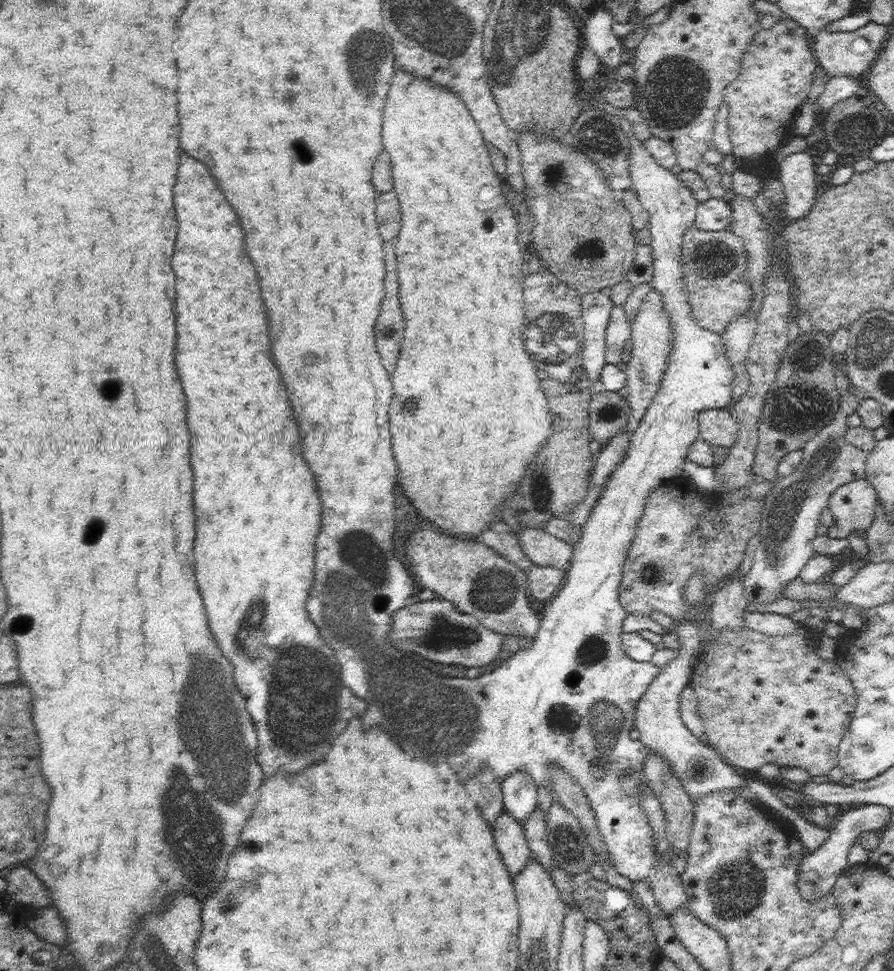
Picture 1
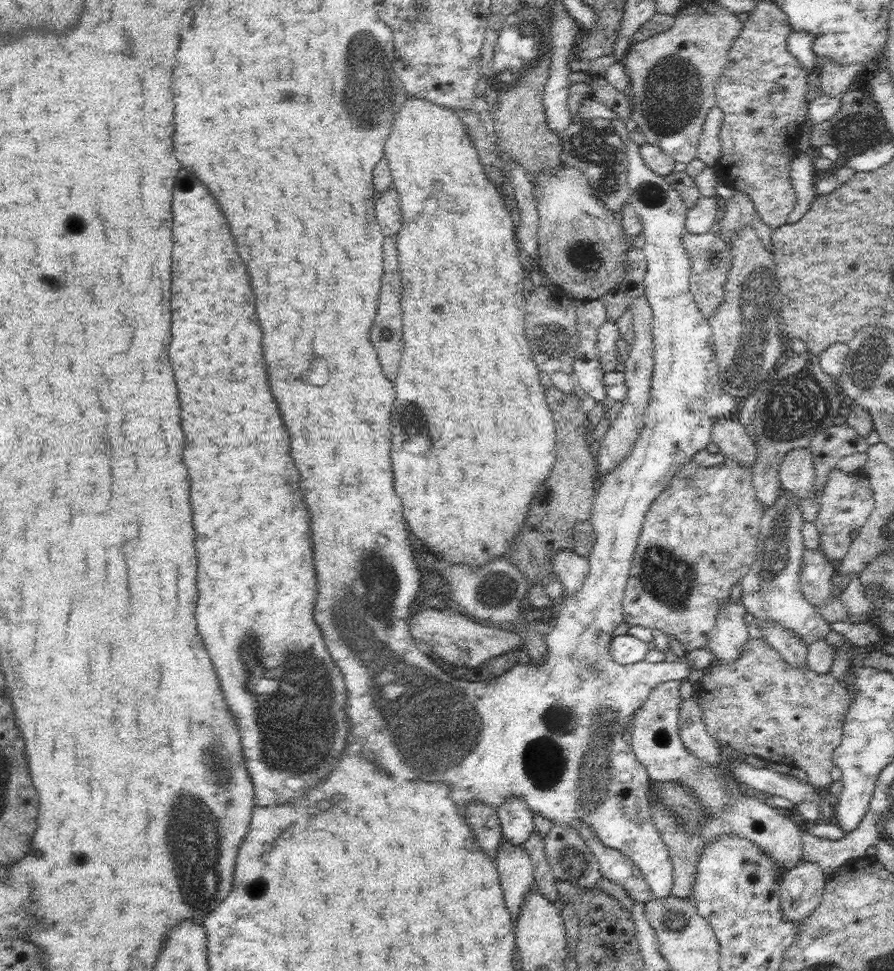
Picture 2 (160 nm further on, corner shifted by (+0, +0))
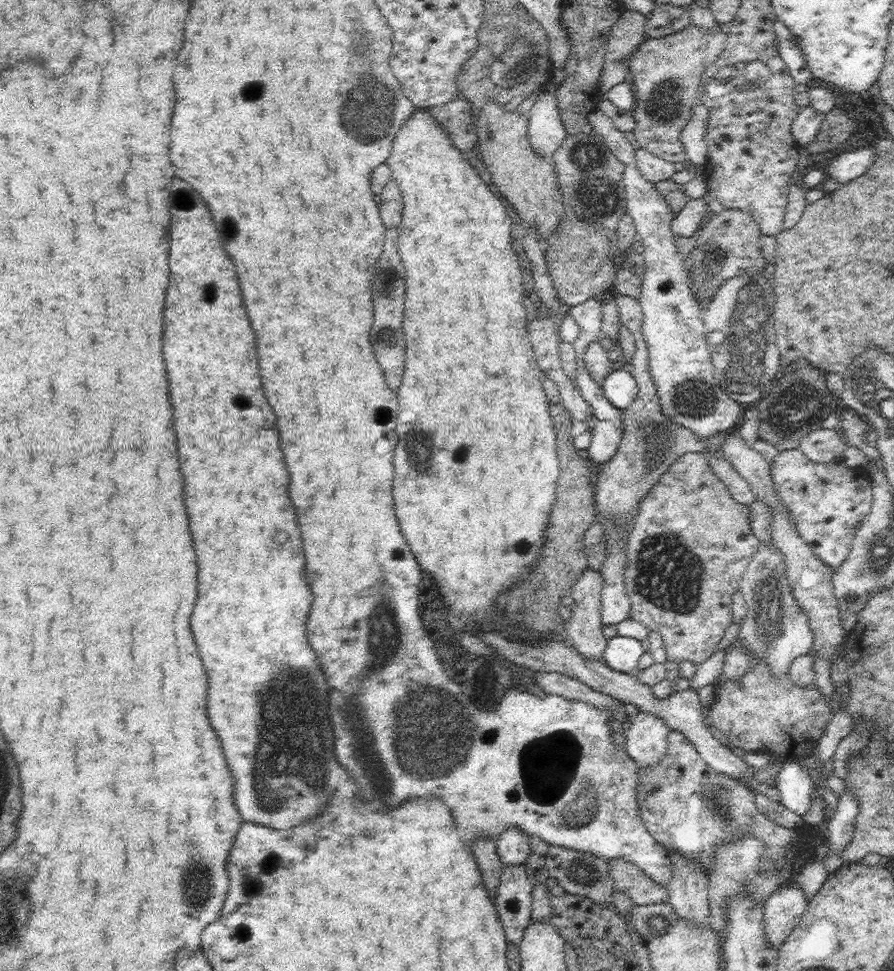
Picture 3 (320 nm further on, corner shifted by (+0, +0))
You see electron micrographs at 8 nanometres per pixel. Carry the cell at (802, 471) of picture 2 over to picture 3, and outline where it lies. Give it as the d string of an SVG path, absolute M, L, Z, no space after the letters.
M799 447L782 450L770 468L775 490L788 506L799 535L816 556L833 570L846 560L859 524L870 513L873 490L865 467L850 468L844 463L812 462Z

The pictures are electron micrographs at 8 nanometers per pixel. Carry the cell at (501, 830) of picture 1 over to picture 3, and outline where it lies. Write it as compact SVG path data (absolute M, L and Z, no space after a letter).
M524 864L504 865L495 900L508 943L517 945L531 923L532 883Z

